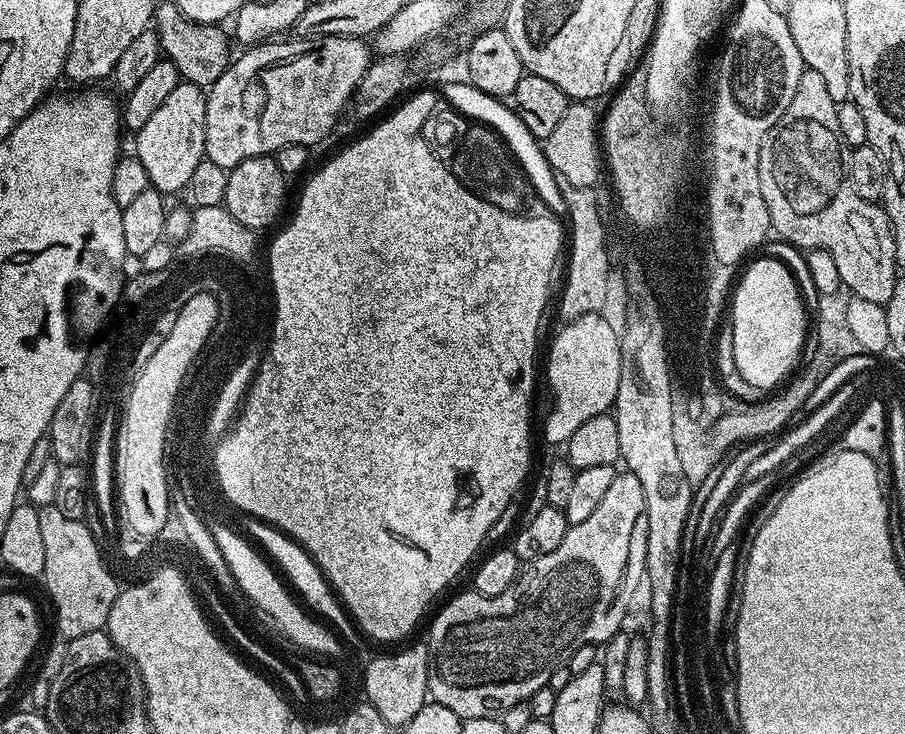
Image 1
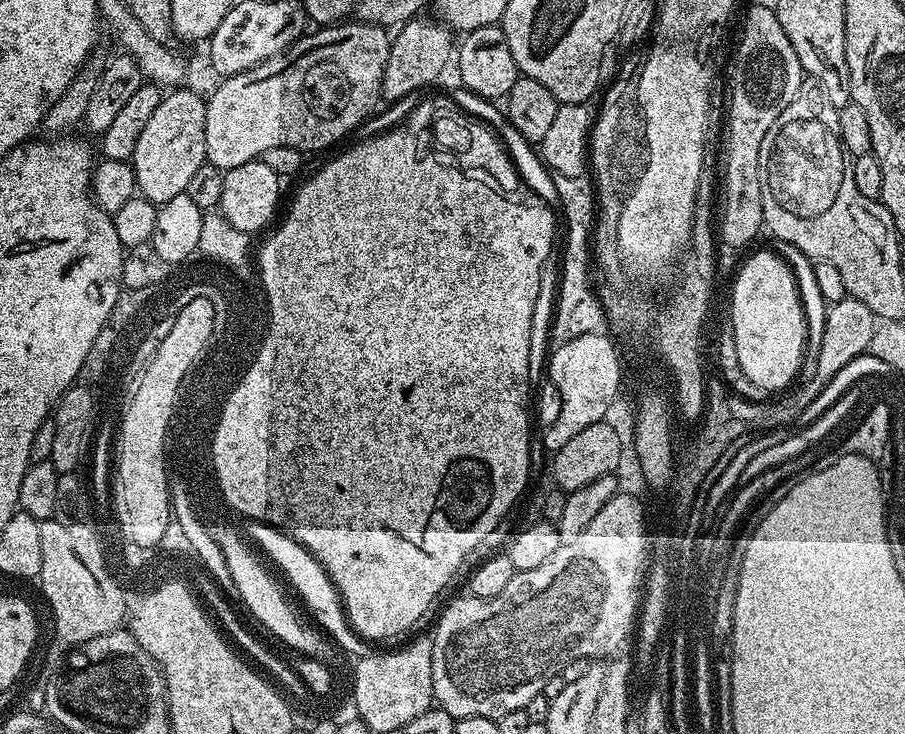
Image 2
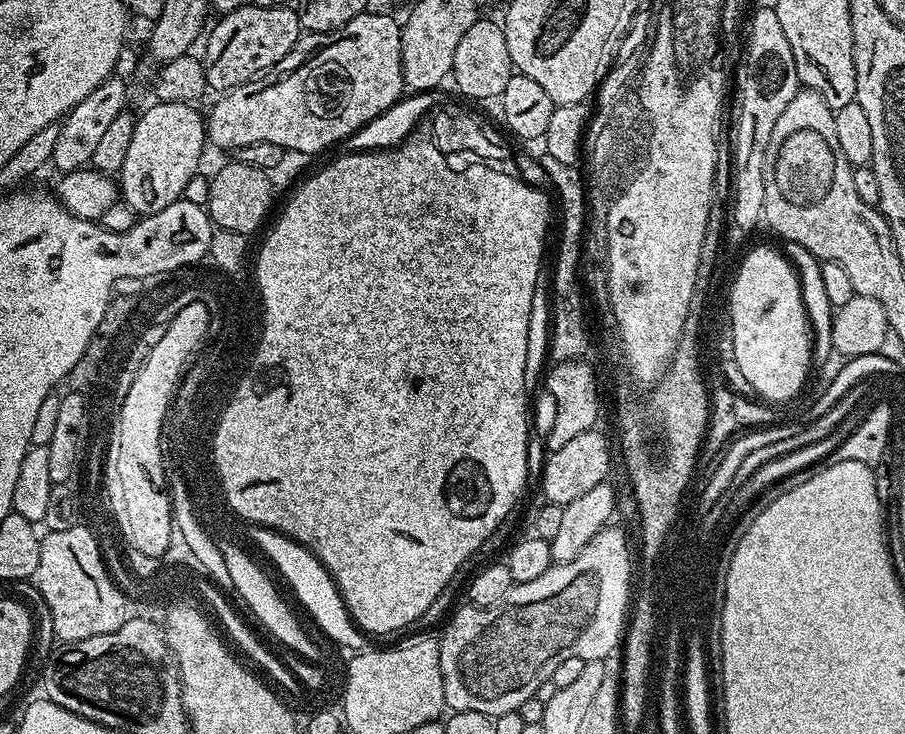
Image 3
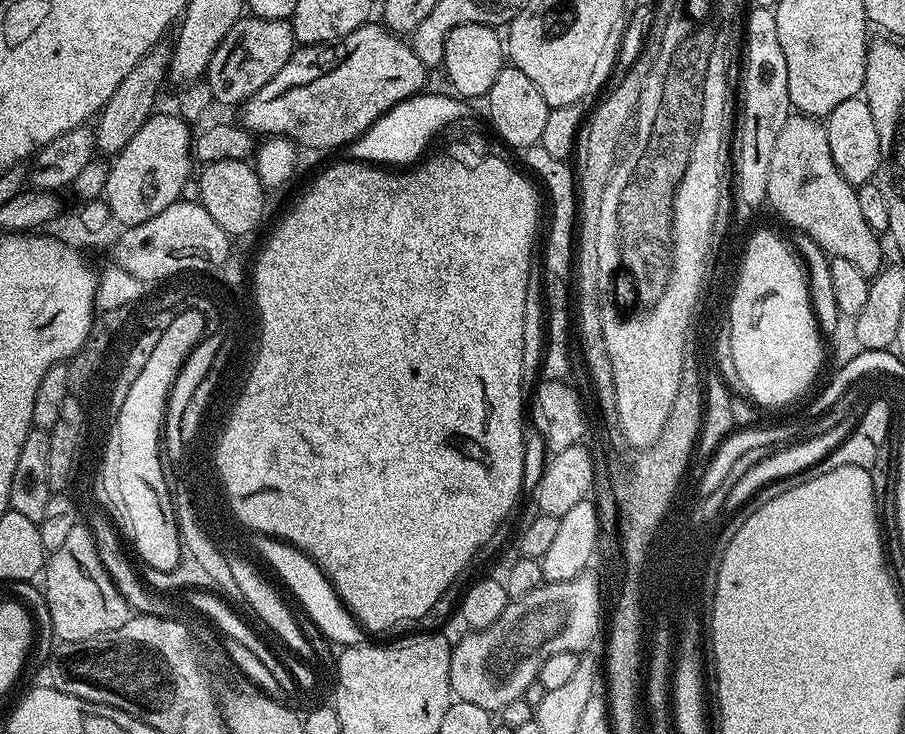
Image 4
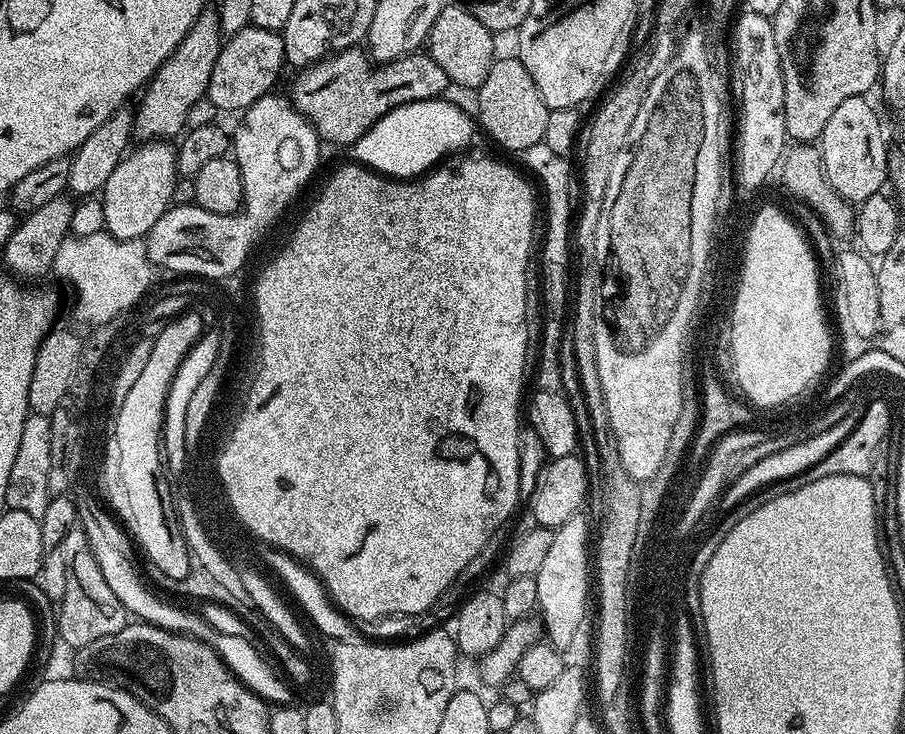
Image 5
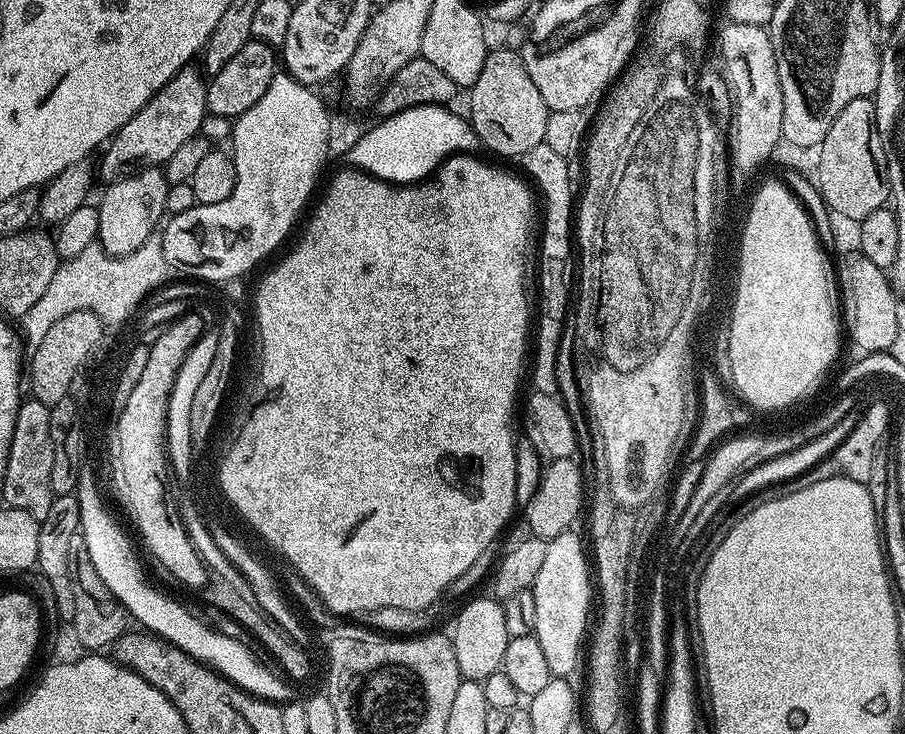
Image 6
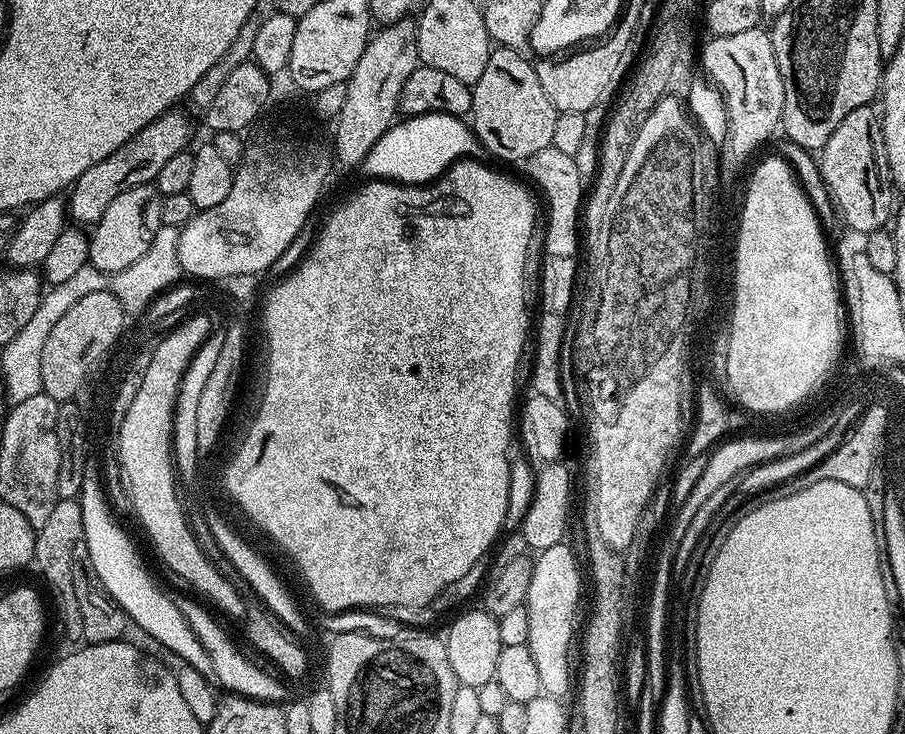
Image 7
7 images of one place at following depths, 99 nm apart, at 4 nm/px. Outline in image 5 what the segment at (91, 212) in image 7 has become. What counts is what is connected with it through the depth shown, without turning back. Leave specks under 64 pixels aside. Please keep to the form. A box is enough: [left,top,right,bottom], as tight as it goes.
[132,10,221,141]

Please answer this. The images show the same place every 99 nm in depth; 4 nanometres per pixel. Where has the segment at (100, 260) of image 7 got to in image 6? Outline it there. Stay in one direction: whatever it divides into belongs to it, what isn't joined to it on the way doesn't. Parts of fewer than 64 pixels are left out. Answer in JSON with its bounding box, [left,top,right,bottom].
[98,168,168,256]

